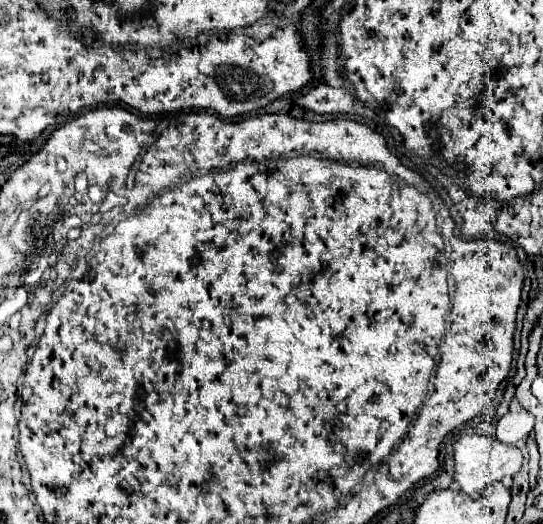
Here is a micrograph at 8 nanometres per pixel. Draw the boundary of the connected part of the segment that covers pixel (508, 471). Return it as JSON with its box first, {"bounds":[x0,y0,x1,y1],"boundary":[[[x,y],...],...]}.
{"bounds":[454,433,524,499],"boundary":[[[478,433],[464,435],[454,443],[454,461],[456,461],[454,481],[460,483],[460,489],[466,495],[470,495],[472,499],[478,499],[486,487],[516,475],[516,471],[520,471],[522,467],[522,459],[524,457],[520,449],[514,445],[502,445],[500,441],[490,439],[486,435],[478,435]]]}

